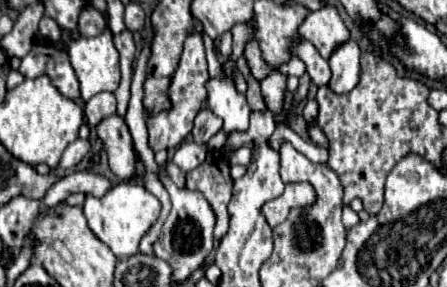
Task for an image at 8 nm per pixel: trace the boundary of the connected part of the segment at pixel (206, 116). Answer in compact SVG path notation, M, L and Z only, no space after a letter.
M204 108L198 112L196 120L194 120L194 130L192 130L192 138L198 144L206 144L218 130L222 128L220 118L216 118L216 114L212 114L212 110Z

